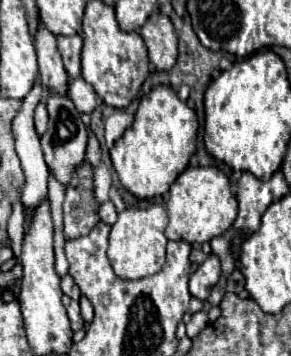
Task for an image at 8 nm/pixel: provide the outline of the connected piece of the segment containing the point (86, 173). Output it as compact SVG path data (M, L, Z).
M83 161L67 183L63 203L63 235L67 241L87 235L99 219L99 201L93 195L93 167Z

